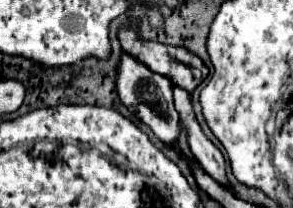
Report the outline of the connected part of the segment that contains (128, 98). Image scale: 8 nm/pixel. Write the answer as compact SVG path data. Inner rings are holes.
M123 54L119 62L119 74L117 74L117 92L121 102L129 108L129 112L135 118L139 118L143 124L147 124L161 142L169 146L177 142L179 130L181 130L179 112L173 106L173 86L165 76L151 72L147 66L137 62L129 54Z

